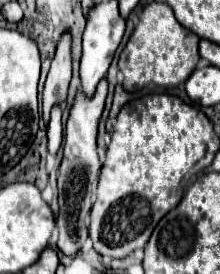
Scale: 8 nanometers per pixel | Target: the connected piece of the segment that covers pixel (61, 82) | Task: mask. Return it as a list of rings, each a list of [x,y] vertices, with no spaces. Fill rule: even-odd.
[[[64,34],[62,40],[58,42],[56,56],[52,60],[46,84],[44,84],[44,94],[42,94],[42,114],[44,122],[48,124],[50,120],[50,110],[58,106],[66,106],[66,96],[68,96],[68,84],[72,78],[72,60],[70,60],[70,34]]]

